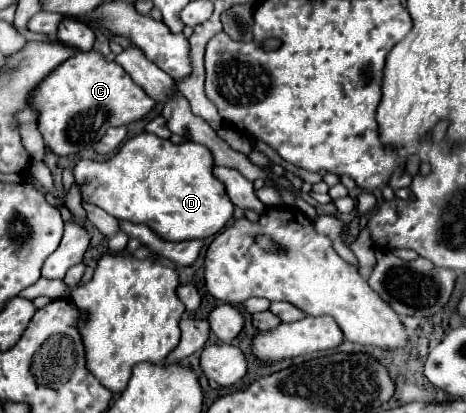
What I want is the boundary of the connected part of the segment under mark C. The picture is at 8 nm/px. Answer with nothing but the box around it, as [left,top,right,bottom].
[28,53,156,157]

